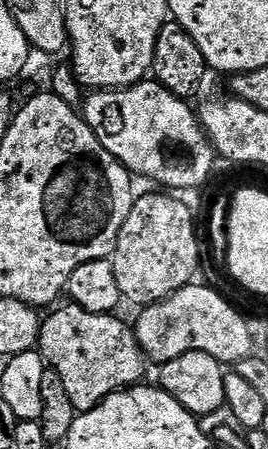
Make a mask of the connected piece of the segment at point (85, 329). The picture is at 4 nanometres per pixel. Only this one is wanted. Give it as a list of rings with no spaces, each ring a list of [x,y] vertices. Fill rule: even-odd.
[[[73,304],[59,305],[45,315],[37,349],[47,367],[60,376],[78,414],[96,408],[108,396],[141,383],[148,359],[138,345],[135,331],[114,314],[97,314]]]

